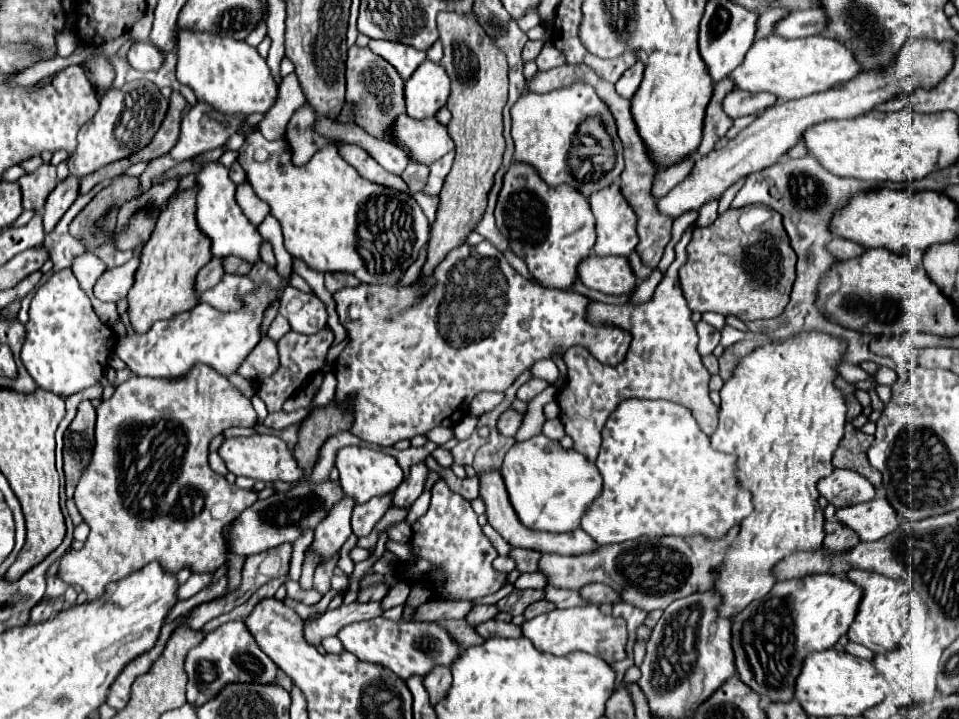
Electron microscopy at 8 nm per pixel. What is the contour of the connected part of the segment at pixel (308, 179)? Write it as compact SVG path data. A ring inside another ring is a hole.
M254 131L246 137L246 143L238 151L238 163L246 171L246 179L254 187L256 195L270 205L270 215L280 221L286 251L316 271L346 271L356 275L360 283L394 285L416 261L420 247L430 237L428 219L412 195L366 181L338 155L336 145L322 147L306 165L296 167L292 163L290 147L284 139L268 141L260 131ZM260 149L268 153L264 161L256 159L256 151Z

